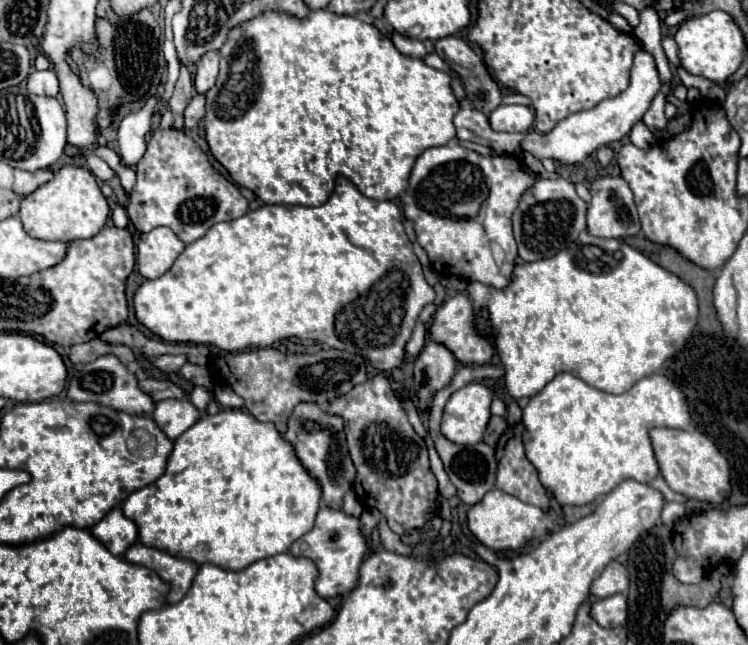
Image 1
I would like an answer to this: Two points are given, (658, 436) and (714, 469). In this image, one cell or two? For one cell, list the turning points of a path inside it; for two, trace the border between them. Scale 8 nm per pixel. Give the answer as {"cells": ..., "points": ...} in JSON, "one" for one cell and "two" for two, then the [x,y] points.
{"cells":"one","points":[[693,450],[711,467]]}

